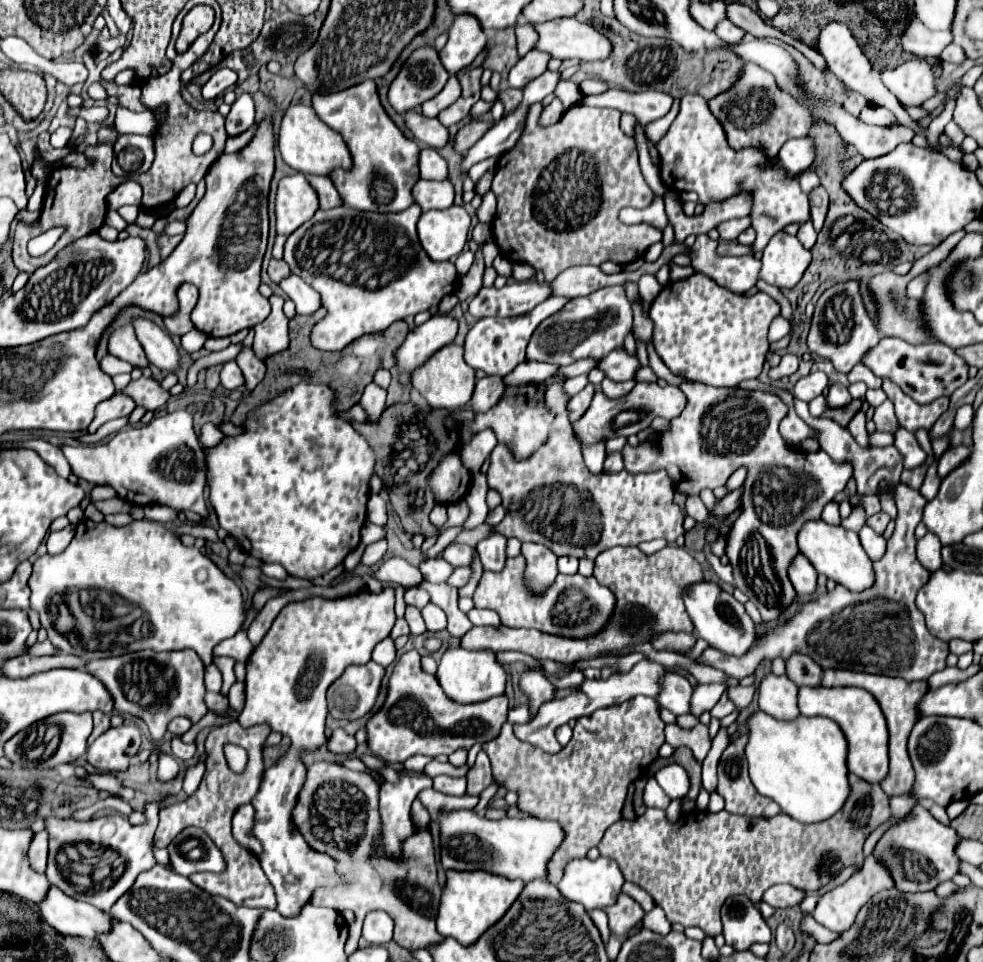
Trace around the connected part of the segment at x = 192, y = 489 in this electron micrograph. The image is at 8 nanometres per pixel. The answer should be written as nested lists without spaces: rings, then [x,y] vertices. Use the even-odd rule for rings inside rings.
[[[186,410],[166,413],[141,427],[125,426],[107,443],[64,446],[62,452],[78,478],[84,478],[96,486],[112,486],[118,496],[130,504],[162,504],[180,512],[192,510],[200,516],[208,514],[208,504],[204,498],[204,448],[198,442],[192,414]],[[164,448],[168,448],[168,452],[164,452]]]

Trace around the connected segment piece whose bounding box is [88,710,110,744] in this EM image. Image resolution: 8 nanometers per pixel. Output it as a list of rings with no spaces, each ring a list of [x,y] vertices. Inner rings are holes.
[[[96,710],[94,712],[94,730],[92,730],[92,734],[90,734],[90,744],[102,734],[102,732],[106,732],[110,728],[110,714],[104,714],[102,710]]]

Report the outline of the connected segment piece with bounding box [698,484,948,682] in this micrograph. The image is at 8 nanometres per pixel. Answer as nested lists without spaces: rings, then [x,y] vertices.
[[[896,484],[896,490],[892,492],[892,498],[898,506],[896,528],[894,528],[894,534],[888,538],[888,548],[886,548],[884,558],[874,562],[874,572],[876,572],[874,586],[870,586],[868,590],[862,590],[862,592],[850,592],[850,590],[844,590],[844,586],[836,584],[836,588],[832,592],[816,594],[810,602],[800,604],[800,608],[786,622],[778,624],[776,628],[768,628],[766,634],[760,634],[760,642],[756,642],[756,646],[752,646],[752,650],[748,654],[736,658],[736,656],[720,654],[720,652],[708,648],[708,650],[704,650],[704,654],[698,660],[702,664],[708,664],[712,668],[718,668],[718,670],[726,672],[728,676],[732,676],[736,680],[742,680],[742,678],[750,676],[764,658],[772,660],[776,656],[782,656],[786,660],[788,654],[792,654],[792,652],[808,654],[822,668],[846,668],[846,670],[854,670],[854,672],[900,676],[908,682],[928,680],[934,672],[944,670],[946,668],[946,656],[948,656],[948,642],[942,642],[942,640],[934,638],[926,630],[924,614],[914,604],[916,592],[930,578],[930,572],[918,562],[916,548],[914,548],[914,528],[922,520],[926,498],[918,490],[912,490],[910,486],[904,486],[904,484]]]

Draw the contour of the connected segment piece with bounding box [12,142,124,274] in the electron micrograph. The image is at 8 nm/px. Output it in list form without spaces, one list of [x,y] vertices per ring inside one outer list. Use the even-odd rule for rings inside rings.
[[[110,142],[108,144],[92,144],[92,146],[86,146],[84,148],[84,156],[90,160],[90,164],[84,170],[74,168],[74,166],[56,166],[52,170],[52,174],[48,176],[48,182],[46,182],[46,196],[44,196],[44,206],[42,206],[42,212],[40,212],[38,222],[34,222],[34,224],[20,222],[18,228],[15,230],[12,259],[17,269],[32,274],[36,268],[46,266],[50,260],[54,260],[54,256],[66,244],[70,244],[72,240],[76,240],[80,236],[86,236],[90,232],[96,232],[102,226],[104,216],[106,216],[106,194],[112,192],[118,184],[124,182],[122,176],[116,176],[110,170],[112,146],[114,144],[110,144]],[[52,226],[66,226],[64,236],[56,242],[56,246],[52,248],[52,252],[48,250],[44,256],[38,256],[38,258],[30,256],[28,250],[26,250],[26,244],[30,242],[30,238],[46,232]]]

